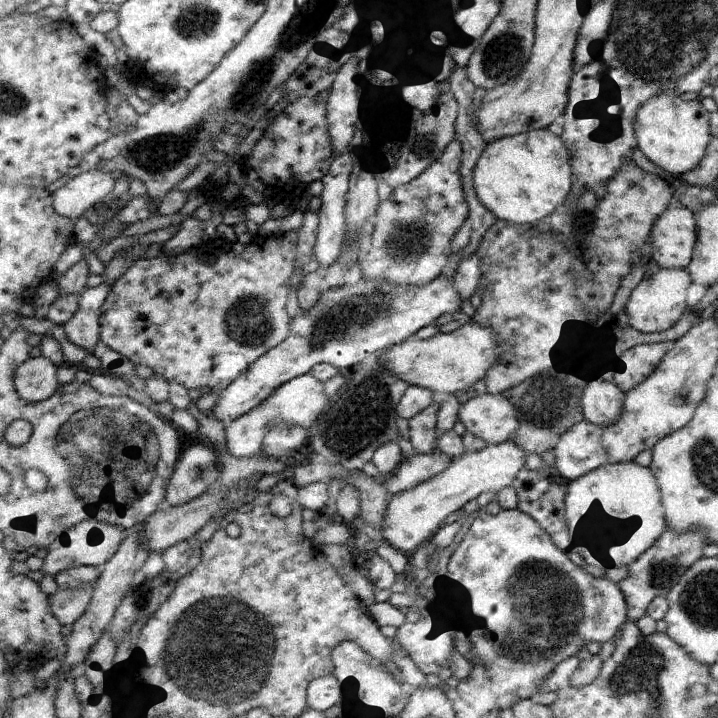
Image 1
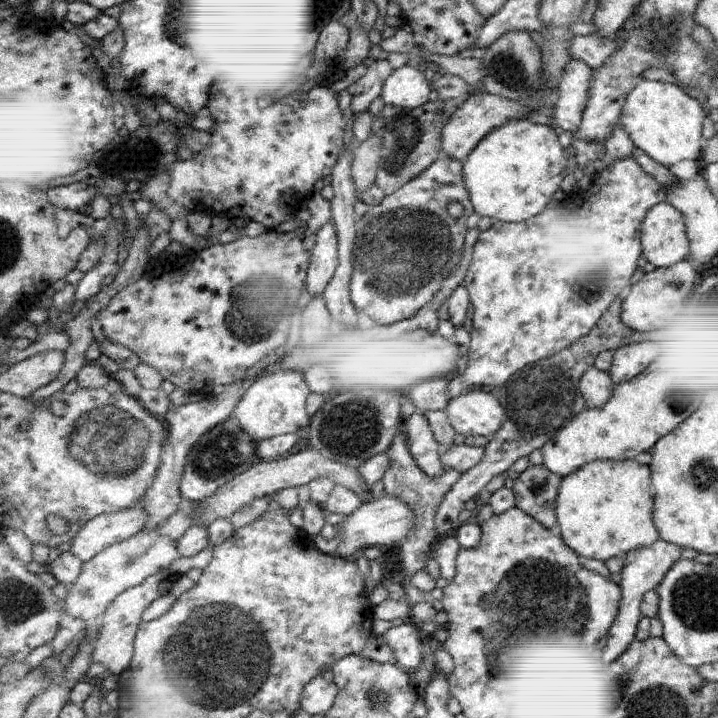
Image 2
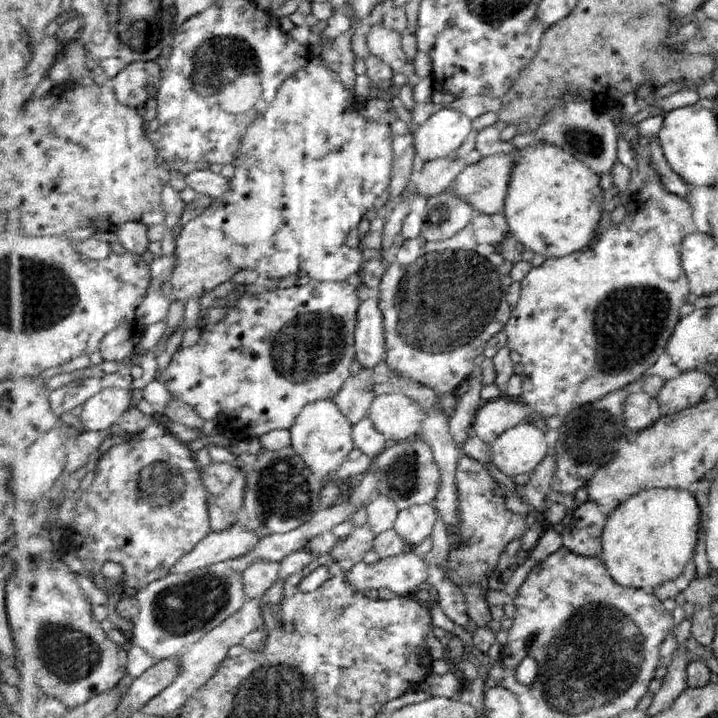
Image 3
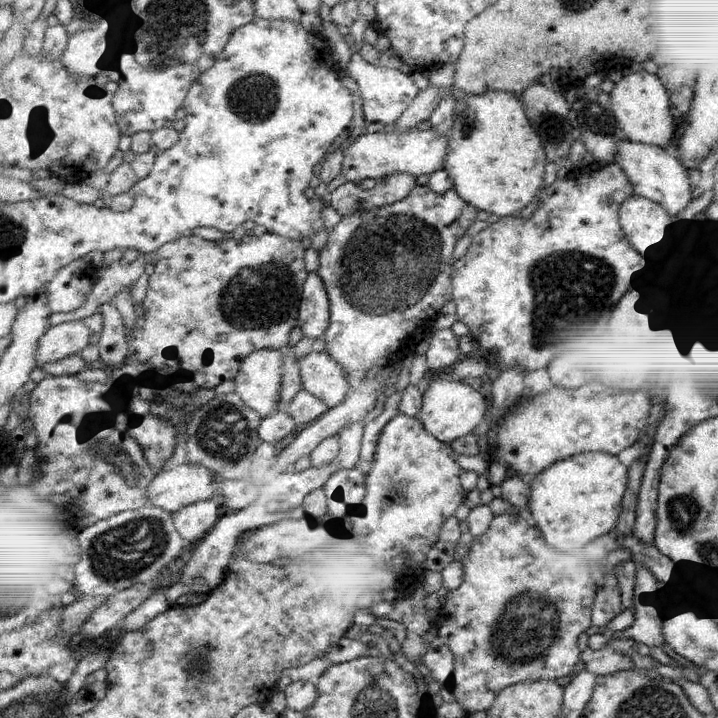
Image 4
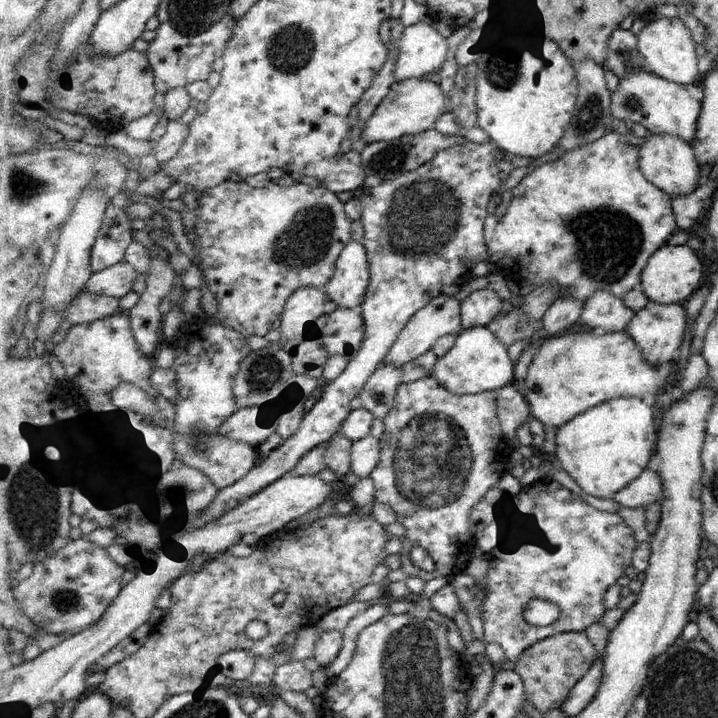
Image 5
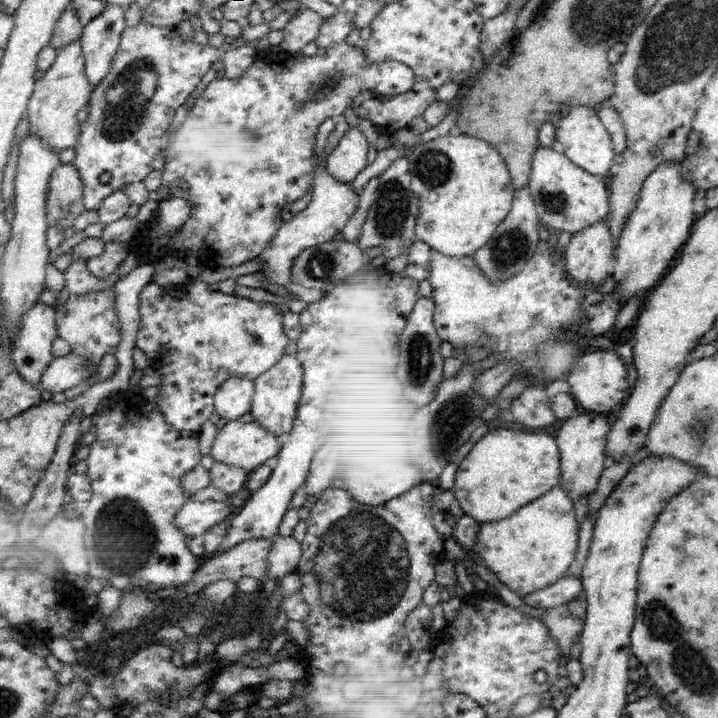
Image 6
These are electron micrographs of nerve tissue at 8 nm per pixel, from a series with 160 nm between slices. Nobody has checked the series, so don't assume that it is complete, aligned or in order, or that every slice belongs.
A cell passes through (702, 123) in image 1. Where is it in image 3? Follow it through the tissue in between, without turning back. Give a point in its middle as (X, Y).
(690, 137)

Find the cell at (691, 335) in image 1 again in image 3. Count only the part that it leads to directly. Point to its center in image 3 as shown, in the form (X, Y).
(679, 449)

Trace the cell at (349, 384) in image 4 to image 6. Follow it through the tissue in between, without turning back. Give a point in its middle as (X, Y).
(247, 446)

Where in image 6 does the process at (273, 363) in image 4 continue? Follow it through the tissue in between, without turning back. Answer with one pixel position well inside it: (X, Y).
(235, 398)

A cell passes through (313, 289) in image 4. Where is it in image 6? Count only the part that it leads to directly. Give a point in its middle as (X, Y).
(279, 393)

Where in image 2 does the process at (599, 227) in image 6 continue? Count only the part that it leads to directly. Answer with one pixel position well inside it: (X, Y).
(666, 241)

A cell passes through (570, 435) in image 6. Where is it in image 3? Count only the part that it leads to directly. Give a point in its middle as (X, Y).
(680, 394)

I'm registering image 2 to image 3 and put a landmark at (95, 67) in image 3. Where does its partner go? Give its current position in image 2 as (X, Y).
(54, 14)

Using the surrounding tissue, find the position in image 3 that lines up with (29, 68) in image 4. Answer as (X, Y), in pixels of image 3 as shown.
(70, 124)

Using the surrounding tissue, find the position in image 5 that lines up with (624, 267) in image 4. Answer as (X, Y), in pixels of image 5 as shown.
(663, 220)

